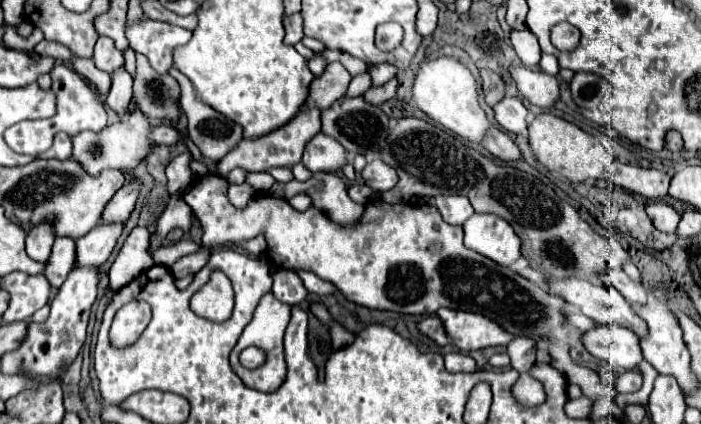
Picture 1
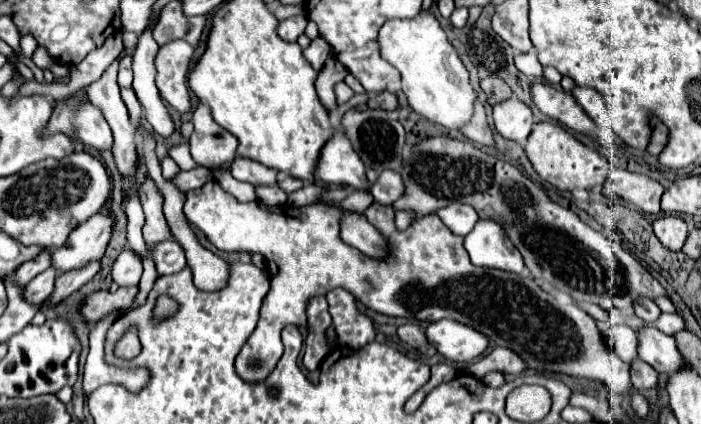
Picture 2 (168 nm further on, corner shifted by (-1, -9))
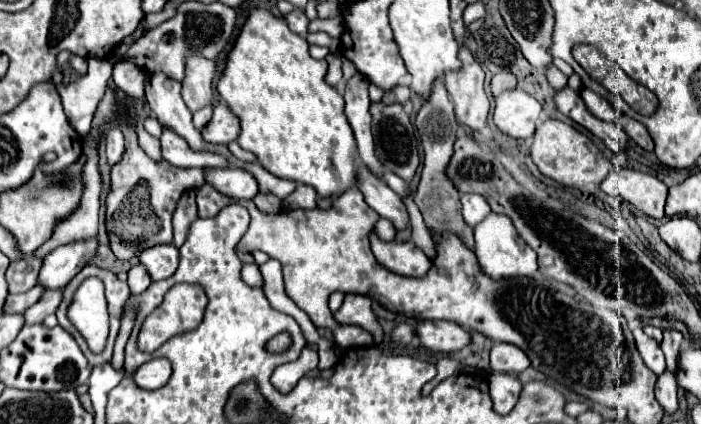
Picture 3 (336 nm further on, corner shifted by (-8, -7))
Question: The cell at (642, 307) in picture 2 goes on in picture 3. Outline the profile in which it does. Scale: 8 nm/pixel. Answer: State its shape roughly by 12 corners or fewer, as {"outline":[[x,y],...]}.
{"outline":[[666,328],[662,352],[670,372],[674,372],[674,358],[682,334],[676,328]]}

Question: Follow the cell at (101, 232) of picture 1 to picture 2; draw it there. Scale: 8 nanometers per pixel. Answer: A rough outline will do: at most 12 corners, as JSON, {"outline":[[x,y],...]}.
{"outline":[[99,262],[59,274],[45,306],[61,304],[99,272]]}

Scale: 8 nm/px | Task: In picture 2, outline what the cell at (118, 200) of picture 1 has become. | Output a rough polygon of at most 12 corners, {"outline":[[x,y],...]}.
{"outline":[[95,214],[77,226],[51,266],[63,274],[101,260],[113,220]]}

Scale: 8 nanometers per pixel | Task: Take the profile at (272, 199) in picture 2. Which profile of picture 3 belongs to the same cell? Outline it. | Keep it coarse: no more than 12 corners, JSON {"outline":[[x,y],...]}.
{"outline":[[242,168],[206,170],[206,180],[230,198],[254,198],[256,178]]}

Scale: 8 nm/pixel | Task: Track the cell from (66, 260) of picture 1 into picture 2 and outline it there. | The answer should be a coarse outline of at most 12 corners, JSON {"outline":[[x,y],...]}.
{"outline":[[41,272],[23,288],[31,304],[41,304],[53,292],[57,272]]}

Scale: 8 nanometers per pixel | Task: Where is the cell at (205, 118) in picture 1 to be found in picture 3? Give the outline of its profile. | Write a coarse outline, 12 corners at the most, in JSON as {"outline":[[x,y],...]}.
{"outline":[[216,104],[200,132],[208,144],[238,140],[238,118]]}

